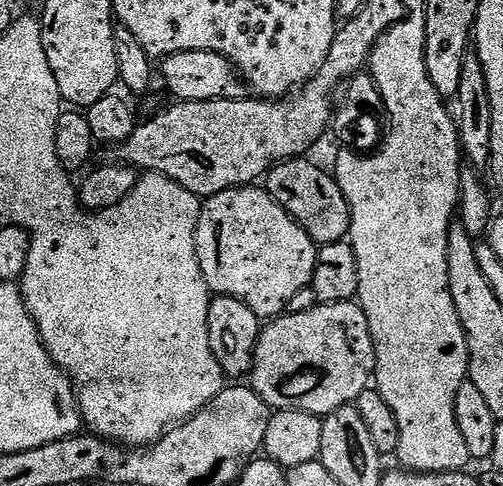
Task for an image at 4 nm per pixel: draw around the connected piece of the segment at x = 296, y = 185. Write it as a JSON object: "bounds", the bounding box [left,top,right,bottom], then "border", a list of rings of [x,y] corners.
{"bounds":[266,158,350,246],"border":[[[308,158],[283,160],[276,165],[266,177],[266,191],[272,195],[274,202],[282,206],[310,234],[310,238],[318,246],[333,244],[344,240],[350,230],[350,206],[338,186],[335,175],[331,171],[323,172]]]}

